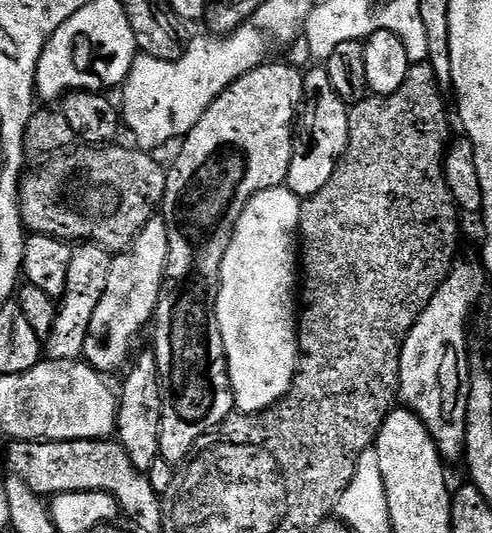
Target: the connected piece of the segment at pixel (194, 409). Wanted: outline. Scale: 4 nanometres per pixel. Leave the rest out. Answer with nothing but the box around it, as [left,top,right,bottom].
[154,62,304,466]

